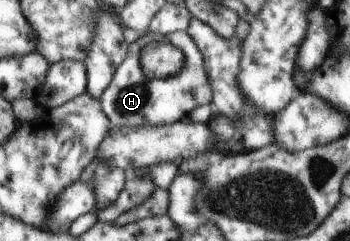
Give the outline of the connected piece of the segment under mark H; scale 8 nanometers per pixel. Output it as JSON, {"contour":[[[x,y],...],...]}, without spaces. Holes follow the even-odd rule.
{"contour":[[[149,31],[128,45],[125,60],[115,70],[113,80],[105,88],[99,102],[101,102],[102,110],[109,116],[113,127],[159,127],[171,125],[188,118],[191,111],[198,106],[211,103],[211,98],[213,98],[213,92],[209,88],[207,74],[205,74],[205,68],[203,68],[203,56],[201,56],[199,48],[197,48],[188,32],[176,31],[172,34],[163,35]],[[151,42],[167,42],[167,44],[177,46],[185,56],[183,68],[177,74],[161,78],[161,80],[145,78],[145,74],[141,70],[141,64],[139,64],[139,56],[141,56],[141,50]]]}

